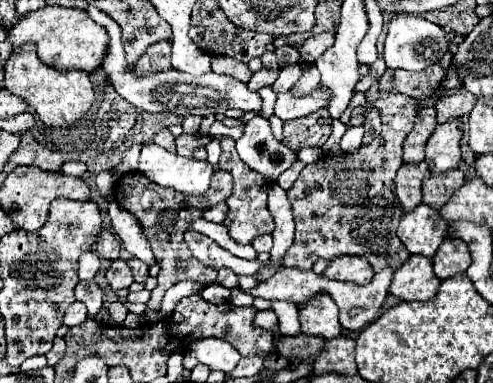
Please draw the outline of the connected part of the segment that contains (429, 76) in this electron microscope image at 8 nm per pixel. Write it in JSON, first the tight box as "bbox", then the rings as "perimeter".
{"bbox":[379,65,445,101],"perimeter":[[[431,65],[419,73],[411,73],[403,69],[387,69],[379,81],[379,91],[397,91],[415,97],[417,101],[423,101],[425,97],[437,93],[443,77],[445,77],[445,69],[441,65]]]}

